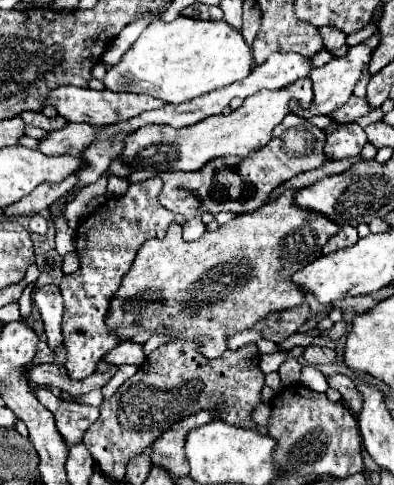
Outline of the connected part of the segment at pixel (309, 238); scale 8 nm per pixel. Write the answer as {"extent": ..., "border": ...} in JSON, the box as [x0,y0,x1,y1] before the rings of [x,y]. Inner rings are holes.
{"extent":[108,191,340,359],"border":[[[284,191],[284,195],[266,203],[258,211],[238,215],[216,231],[206,231],[198,241],[192,243],[182,239],[182,227],[178,223],[172,223],[162,239],[148,239],[138,249],[130,271],[124,275],[120,289],[112,297],[108,325],[118,329],[140,323],[146,327],[146,331],[152,329],[154,333],[168,333],[176,339],[194,339],[202,343],[200,351],[204,357],[214,359],[226,351],[226,337],[252,327],[272,311],[300,305],[306,293],[294,287],[292,275],[304,265],[322,257],[320,245],[324,245],[330,235],[340,229],[340,225],[324,215],[318,215],[316,211],[298,207],[294,195],[296,191]]]}

